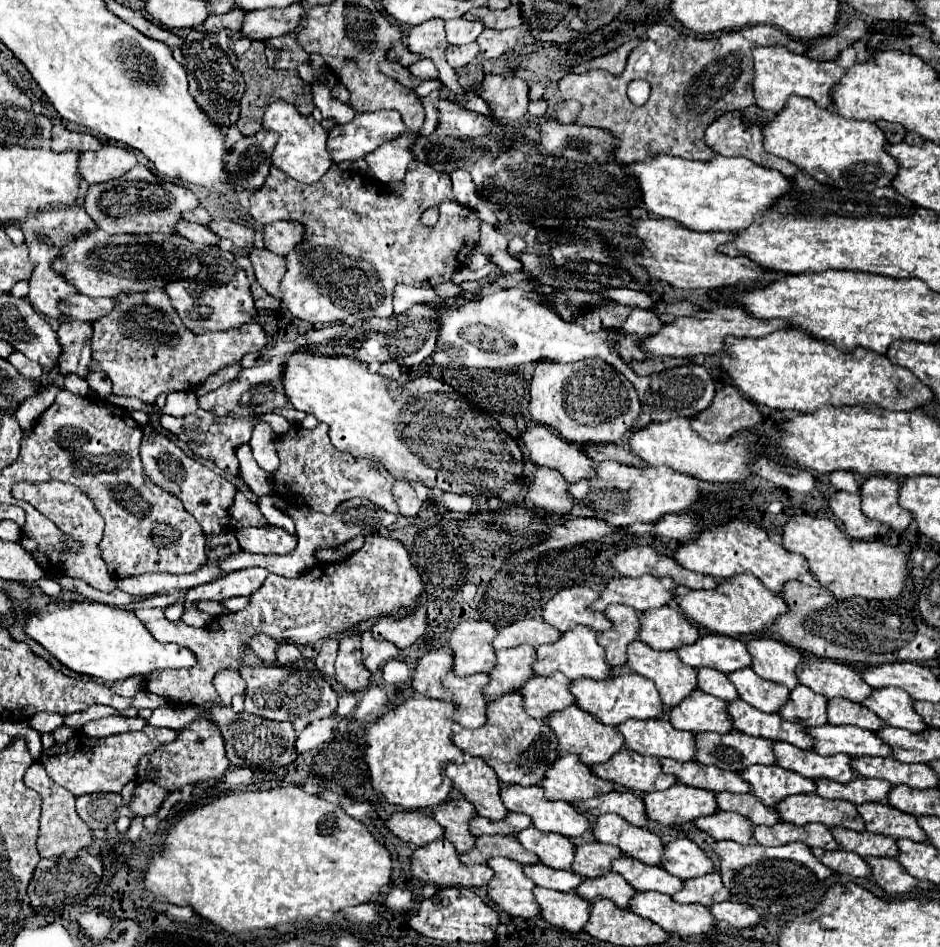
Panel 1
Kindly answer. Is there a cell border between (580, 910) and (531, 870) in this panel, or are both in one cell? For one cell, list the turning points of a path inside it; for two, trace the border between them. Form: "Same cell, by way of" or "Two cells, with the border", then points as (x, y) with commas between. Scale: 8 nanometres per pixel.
Two cells, with the border (535, 886), (545, 887), (546, 889), (555, 889), (559, 892), (577, 892)

